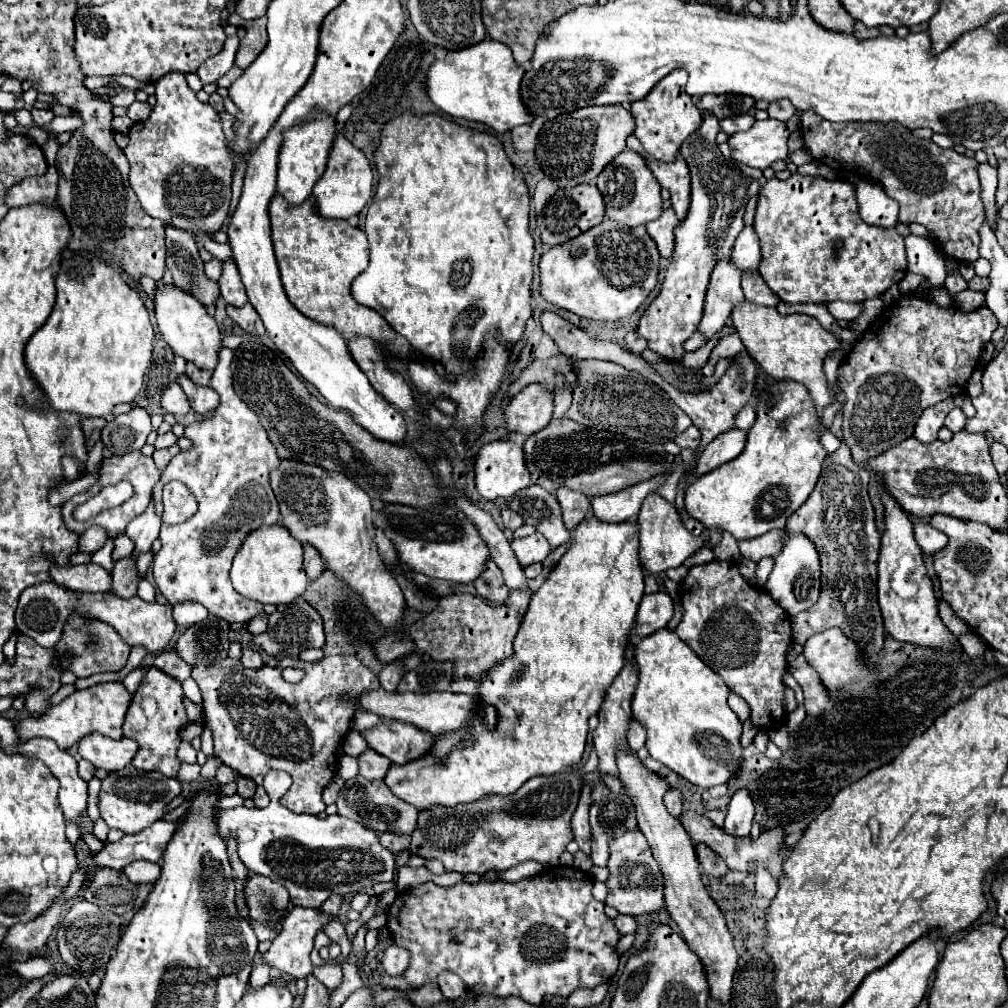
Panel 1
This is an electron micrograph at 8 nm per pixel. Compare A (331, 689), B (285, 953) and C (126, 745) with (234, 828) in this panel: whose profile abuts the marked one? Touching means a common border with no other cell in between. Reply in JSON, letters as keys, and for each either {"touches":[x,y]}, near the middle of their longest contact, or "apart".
{"A":{"touches":[296,812]},"B":{"touches":[307,907]},"C":"apart"}

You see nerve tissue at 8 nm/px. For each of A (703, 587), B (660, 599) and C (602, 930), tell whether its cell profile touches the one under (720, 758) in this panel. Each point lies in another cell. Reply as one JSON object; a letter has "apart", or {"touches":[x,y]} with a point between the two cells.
{"A":{"touches":[701,660]},"B":{"touches":[652,634]},"C":"apart"}

